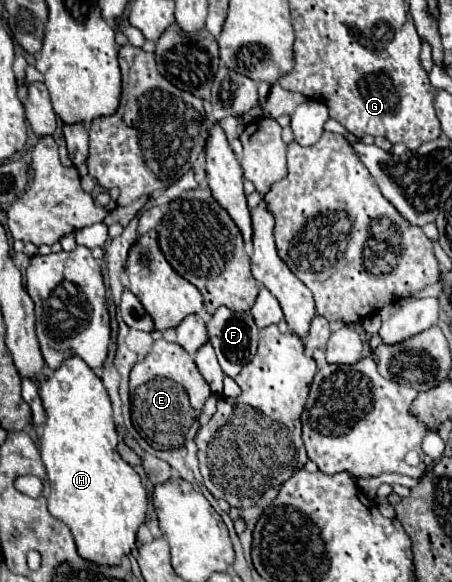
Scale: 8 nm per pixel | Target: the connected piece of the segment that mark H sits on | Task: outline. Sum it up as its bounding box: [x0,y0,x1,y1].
[39,355,147,565]

